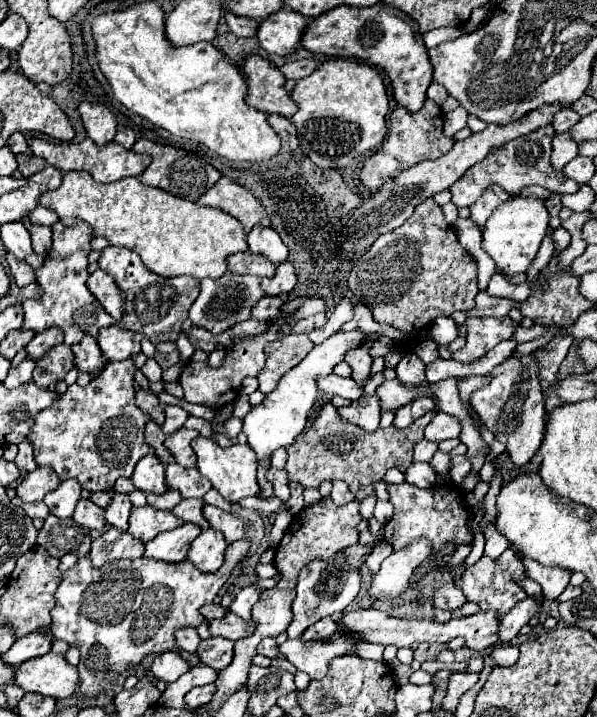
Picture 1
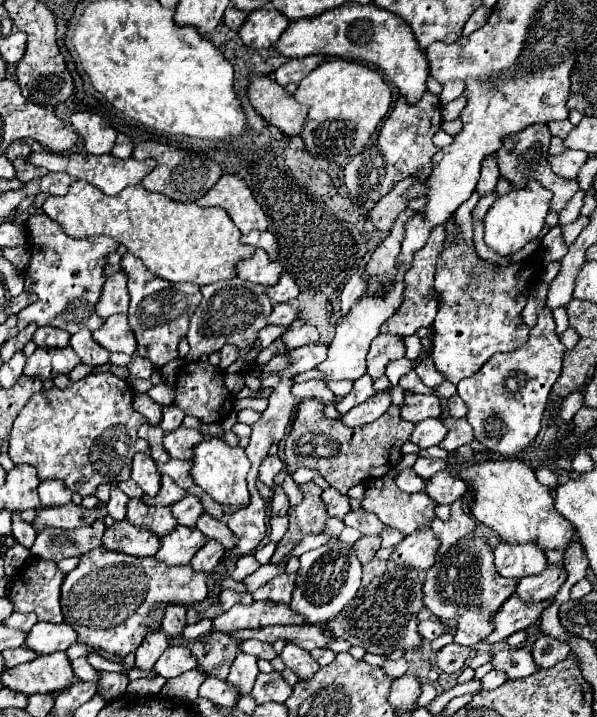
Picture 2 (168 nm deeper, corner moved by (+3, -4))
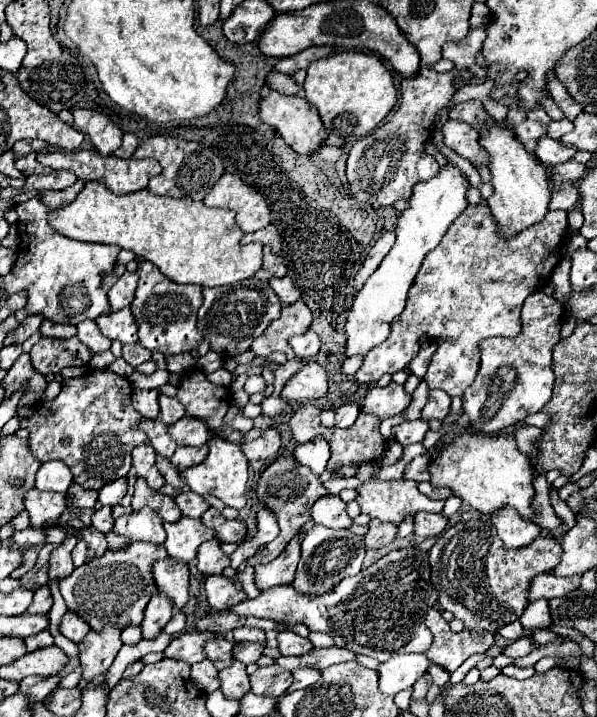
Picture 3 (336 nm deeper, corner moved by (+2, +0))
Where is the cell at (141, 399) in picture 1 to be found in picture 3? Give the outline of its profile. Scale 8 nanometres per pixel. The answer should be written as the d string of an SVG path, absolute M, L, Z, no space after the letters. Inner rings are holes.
M135 390L133 406L143 418L159 418L159 392L157 390Z

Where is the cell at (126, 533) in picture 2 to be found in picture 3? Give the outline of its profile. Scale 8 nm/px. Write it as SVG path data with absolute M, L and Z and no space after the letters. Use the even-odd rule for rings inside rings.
M143 508L139 512L131 512L127 516L121 516L113 524L113 534L125 536L129 542L151 542L151 544L163 544L165 542L165 530L163 522L159 520L157 512L151 508Z

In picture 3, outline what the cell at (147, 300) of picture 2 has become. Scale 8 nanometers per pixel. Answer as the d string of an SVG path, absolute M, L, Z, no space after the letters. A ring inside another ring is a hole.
M141 262L137 268L139 284L131 302L133 316L139 324L139 342L151 352L175 356L197 348L203 336L197 332L197 310L203 304L203 294L197 284L177 284L167 280L151 262Z

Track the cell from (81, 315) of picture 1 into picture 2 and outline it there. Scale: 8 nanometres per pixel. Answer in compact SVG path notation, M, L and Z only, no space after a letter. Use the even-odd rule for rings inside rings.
M46 214L30 216L24 222L24 230L28 234L28 246L30 246L30 254L32 254L30 264L22 274L24 276L24 290L26 292L34 292L38 298L36 298L34 304L30 304L24 310L20 310L20 314L18 314L18 330L24 330L30 322L36 322L38 326L56 326L56 328L62 328L62 330L66 330L70 334L76 334L82 328L88 328L92 332L96 328L100 328L100 324L104 320L96 314L94 308L96 308L96 302L100 298L100 292L102 292L102 286L104 286L104 280L106 280L104 268L108 266L108 254L116 252L118 242L110 240L106 236L102 236L102 238L86 238L86 240L70 238Z

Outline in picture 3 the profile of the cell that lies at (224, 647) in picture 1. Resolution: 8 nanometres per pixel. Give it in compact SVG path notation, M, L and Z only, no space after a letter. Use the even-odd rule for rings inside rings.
M217 636L217 638L211 638L205 642L205 654L219 672L229 668L229 664L233 664L233 654L231 654L233 644L235 642L225 636Z

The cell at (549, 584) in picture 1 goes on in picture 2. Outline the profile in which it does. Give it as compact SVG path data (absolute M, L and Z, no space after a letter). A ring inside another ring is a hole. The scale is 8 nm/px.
M532 540L528 544L500 542L494 548L494 556L496 556L496 570L506 578L518 578L518 580L530 574L540 574L548 564L546 554L540 552L540 548L532 544Z

